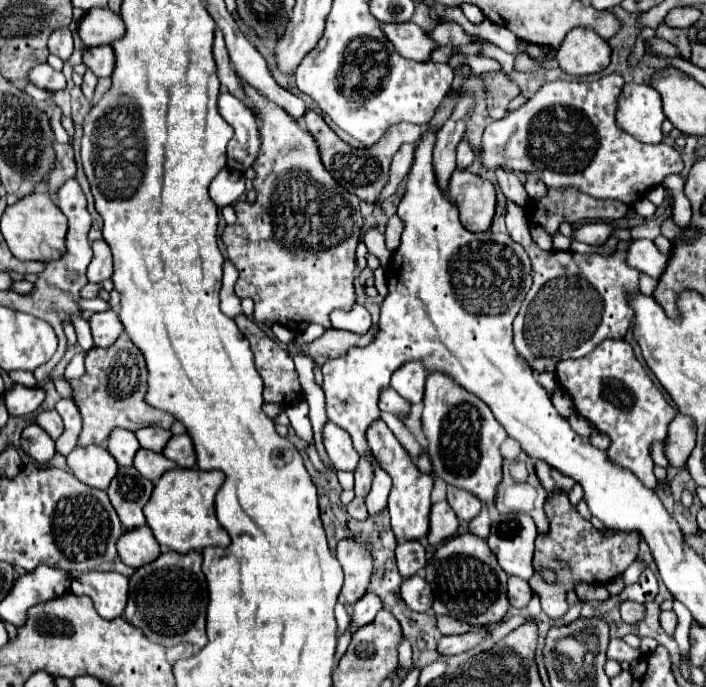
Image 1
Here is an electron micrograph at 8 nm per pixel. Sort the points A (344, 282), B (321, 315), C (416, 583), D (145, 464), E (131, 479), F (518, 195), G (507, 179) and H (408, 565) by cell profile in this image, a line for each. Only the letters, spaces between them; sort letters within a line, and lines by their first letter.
A B
C
D
E
F G
H

